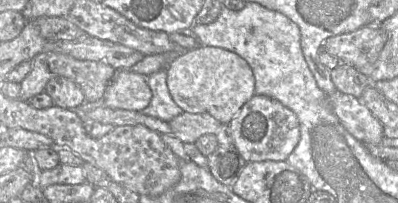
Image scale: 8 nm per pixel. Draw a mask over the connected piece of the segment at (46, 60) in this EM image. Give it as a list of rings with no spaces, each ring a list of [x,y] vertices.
[[[41,52],[31,62],[31,71],[19,84],[18,99],[22,101],[29,101],[33,96],[42,93],[52,78],[64,77],[80,87],[87,103],[96,102],[103,97],[106,87],[116,73],[116,70],[105,62],[78,60],[68,54],[58,52]]]

